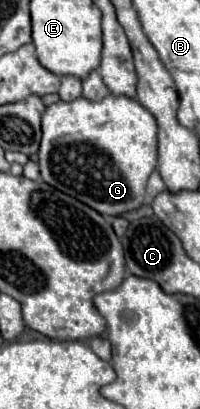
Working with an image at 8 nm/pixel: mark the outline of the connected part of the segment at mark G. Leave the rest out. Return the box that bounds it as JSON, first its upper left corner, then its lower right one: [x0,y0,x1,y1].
[38,95,158,217]

